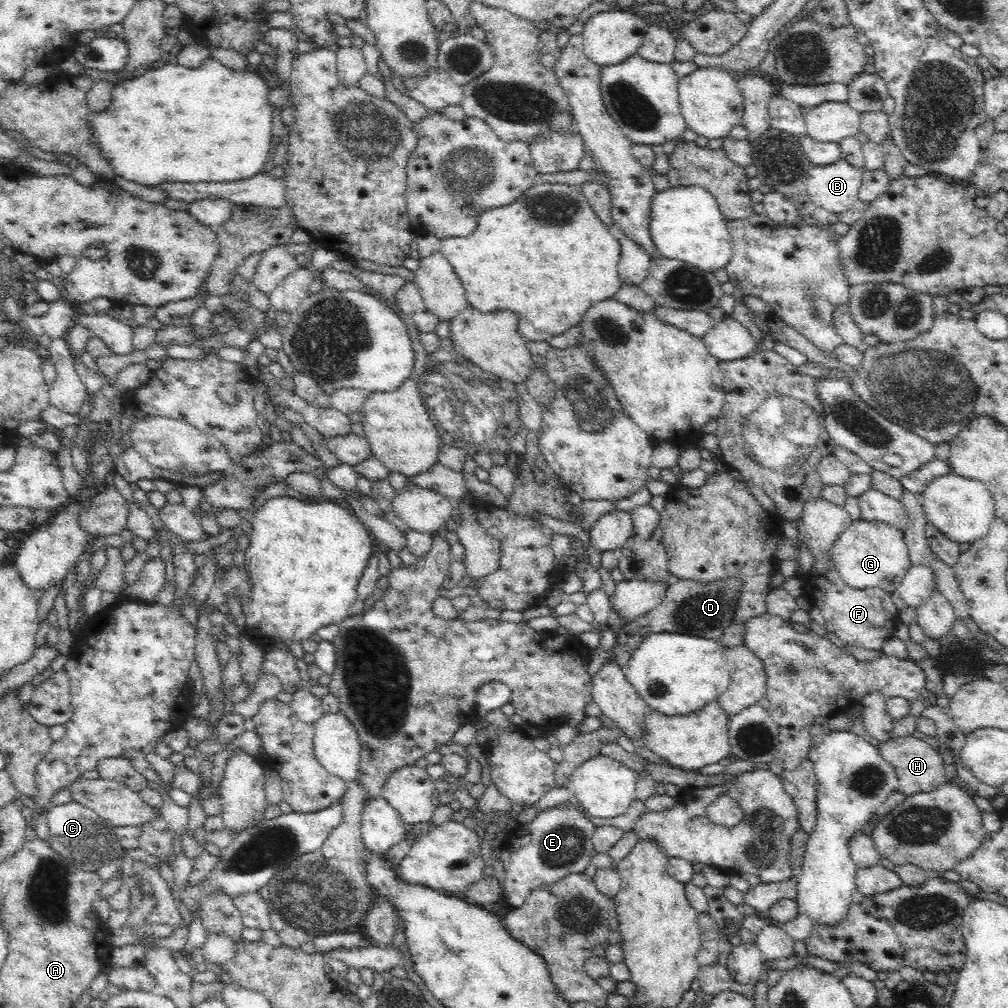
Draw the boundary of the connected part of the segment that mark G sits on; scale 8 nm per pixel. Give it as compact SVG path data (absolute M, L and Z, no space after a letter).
M861 518L853 520L834 540L826 557L844 583L858 590L877 587L893 593L911 567L902 532L884 523L868 522Z

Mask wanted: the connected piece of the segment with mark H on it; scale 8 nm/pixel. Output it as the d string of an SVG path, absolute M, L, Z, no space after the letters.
M897 734L889 742L880 743L877 750L883 760L893 767L899 781L897 790L907 797L917 792L932 792L948 782L940 750L933 750L926 742L914 736Z

